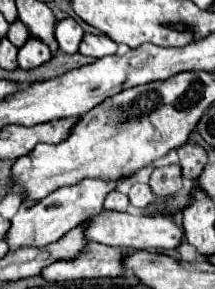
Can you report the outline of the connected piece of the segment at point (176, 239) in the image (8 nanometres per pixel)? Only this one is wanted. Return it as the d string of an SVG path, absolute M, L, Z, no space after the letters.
M102 211L100 215L88 221L86 239L100 241L104 245L114 247L132 247L132 249L176 249L182 243L182 225L170 217L148 217L148 215L132 215L132 213L116 213Z

